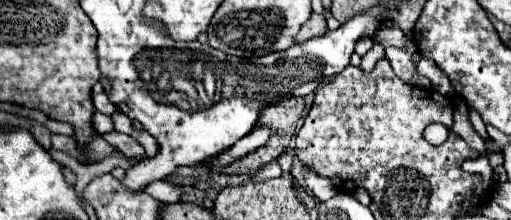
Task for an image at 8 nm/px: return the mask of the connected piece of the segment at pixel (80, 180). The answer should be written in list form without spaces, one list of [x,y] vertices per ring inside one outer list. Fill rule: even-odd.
[[[51,149],[51,153],[53,153],[53,157],[55,159],[59,159],[59,161],[63,161],[63,165],[65,167],[69,167],[71,171],[73,171],[73,175],[75,175],[75,179],[77,179],[77,183],[75,183],[75,189],[79,189],[79,195],[83,193],[83,189],[87,187],[87,183],[93,179],[93,177],[97,177],[97,175],[101,175],[101,173],[109,173],[113,167],[129,167],[121,157],[109,157],[109,159],[105,159],[105,161],[101,161],[101,163],[91,163],[91,165],[81,165],[77,159],[73,159],[73,157],[69,157],[67,153],[61,153],[61,151],[55,151],[55,149]]]

